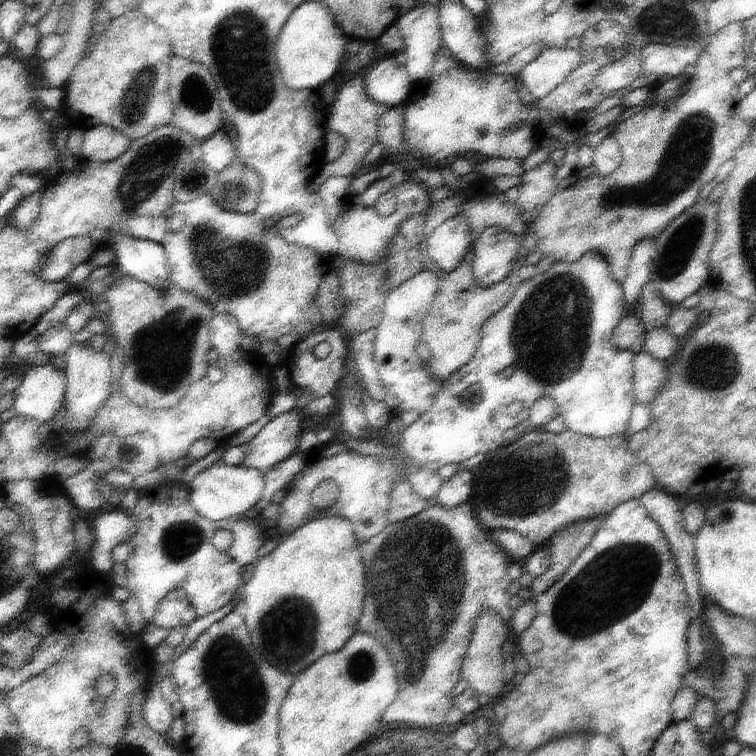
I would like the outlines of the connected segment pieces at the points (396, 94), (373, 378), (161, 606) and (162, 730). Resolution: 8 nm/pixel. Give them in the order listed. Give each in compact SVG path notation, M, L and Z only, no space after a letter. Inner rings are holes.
M389 54L385 60L367 70L365 92L373 96L375 102L387 108L403 106L411 92L411 80L407 76L407 68L399 66L395 58Z
M375 328L355 334L355 338L351 338L351 354L353 354L353 364L361 374L363 386L369 388L373 400L383 402L387 396L387 388L381 382L375 364L375 336L377 336Z
M173 590L157 604L157 614L151 624L173 630L177 626L189 626L195 618L197 612L189 600L189 594L185 590Z
M153 684L149 690L145 690L143 696L143 722L147 722L147 726L153 732L159 732L161 736L167 738L167 732L173 724L173 714L171 714L171 704L167 704L161 696L161 686Z

